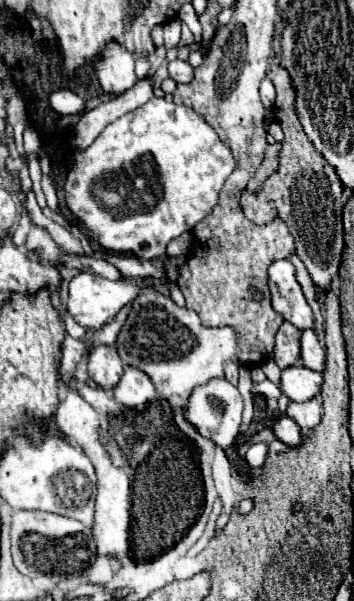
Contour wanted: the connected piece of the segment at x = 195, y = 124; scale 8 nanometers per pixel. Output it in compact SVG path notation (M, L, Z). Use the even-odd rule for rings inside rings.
M152 98L144 106L120 116L116 122L110 122L90 148L74 154L64 184L66 206L86 224L90 236L106 250L152 260L164 256L170 240L184 232L192 232L194 226L212 212L218 192L234 168L236 160L228 144L220 140L218 132L204 116L188 106Z

